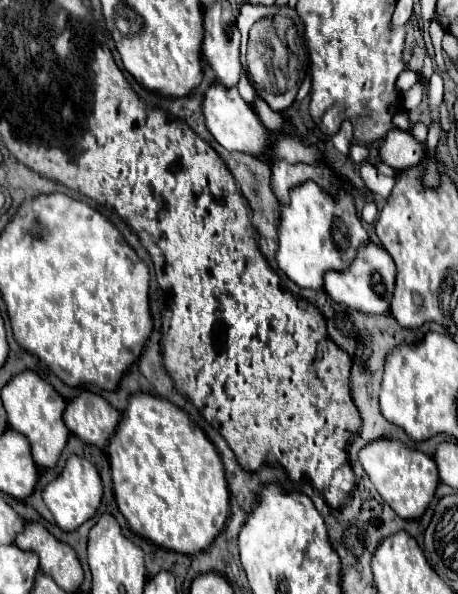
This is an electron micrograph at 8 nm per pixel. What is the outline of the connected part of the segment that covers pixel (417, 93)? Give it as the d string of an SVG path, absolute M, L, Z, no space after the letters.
M419 79L403 97L403 103L405 103L405 109L417 109L421 105L421 99L423 99L423 93L425 93L425 81Z

